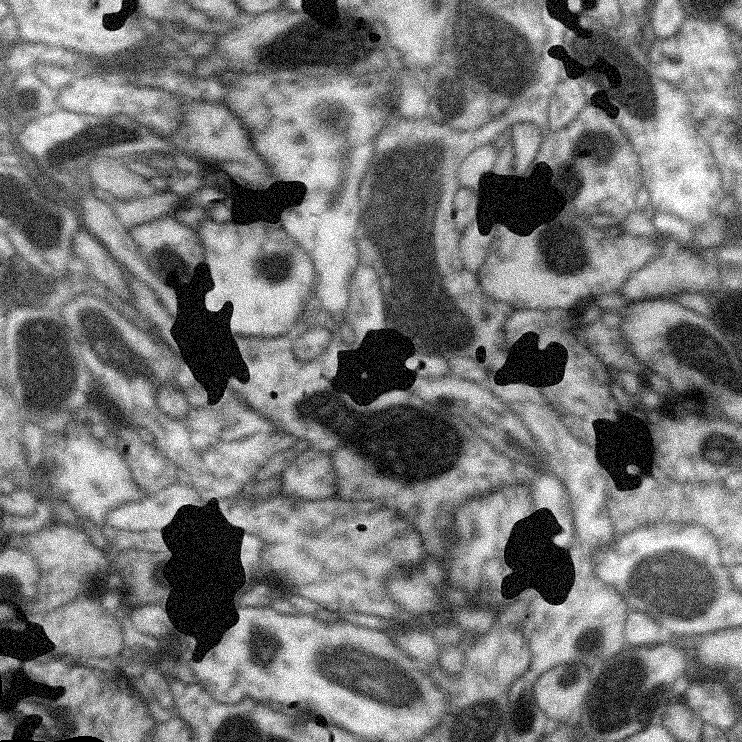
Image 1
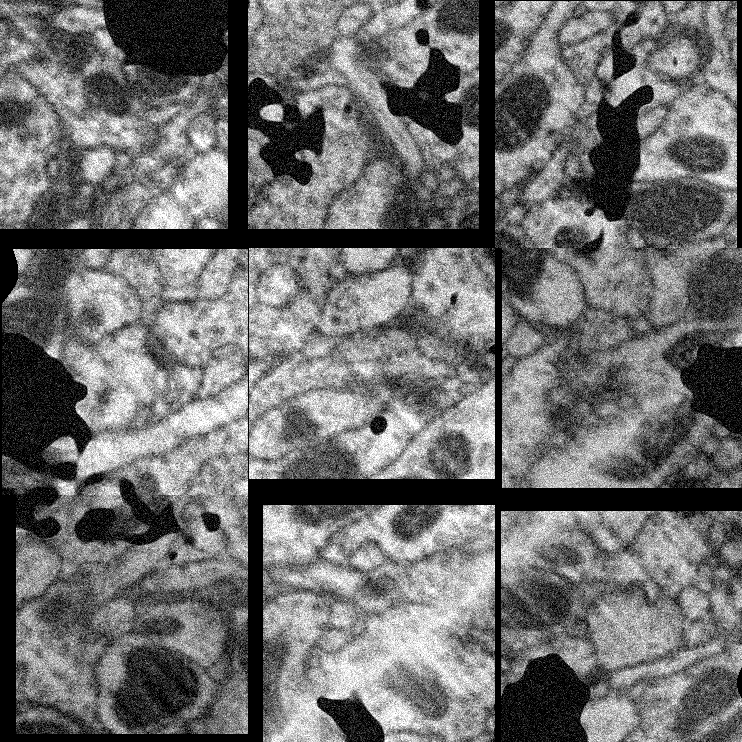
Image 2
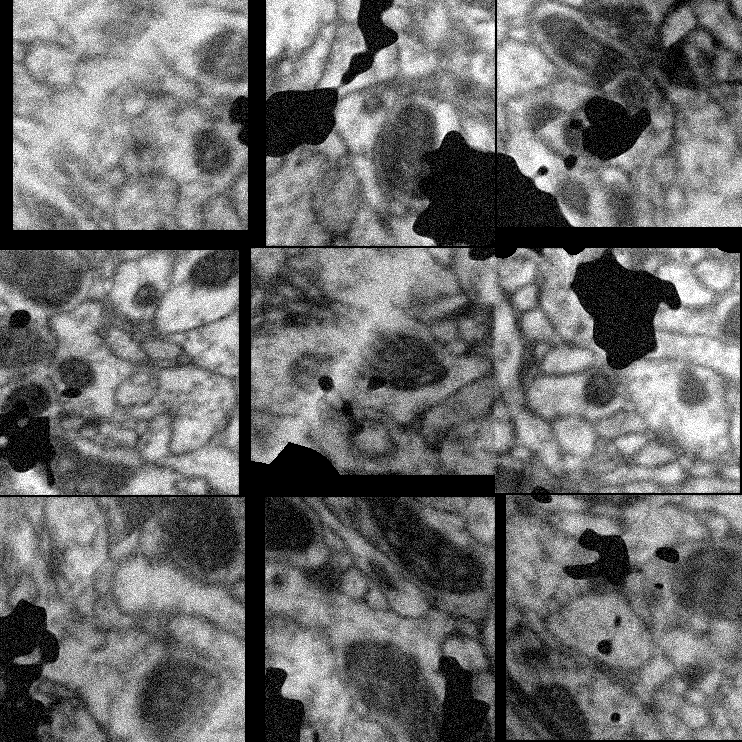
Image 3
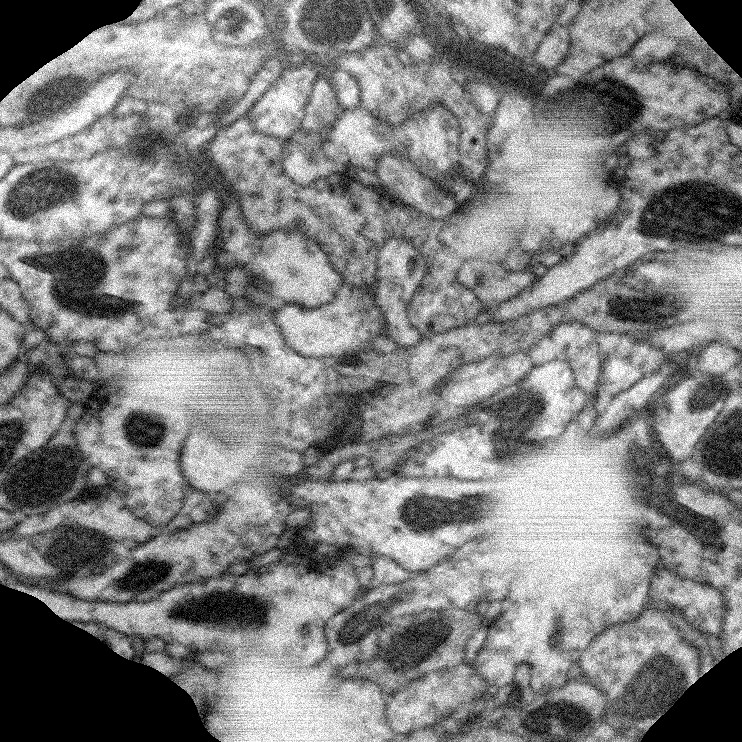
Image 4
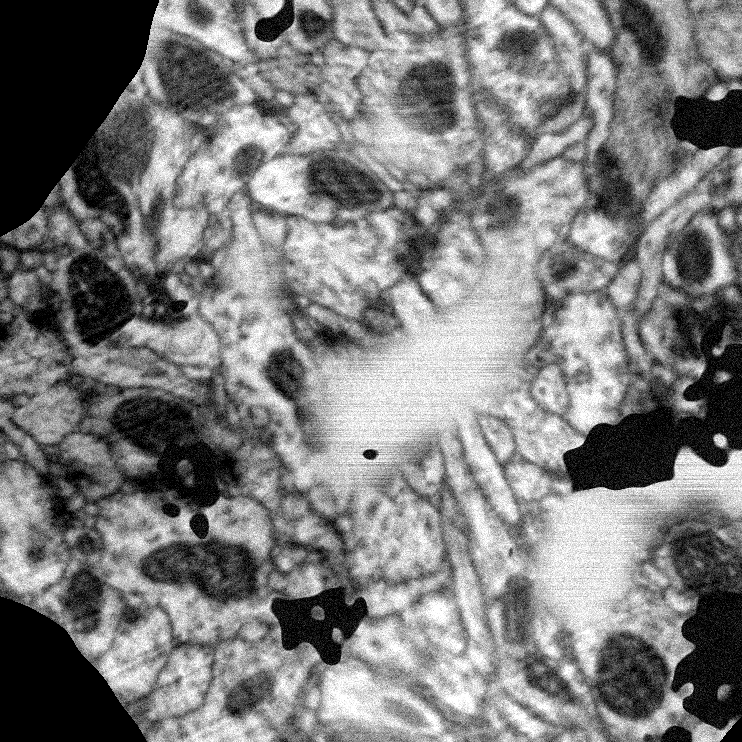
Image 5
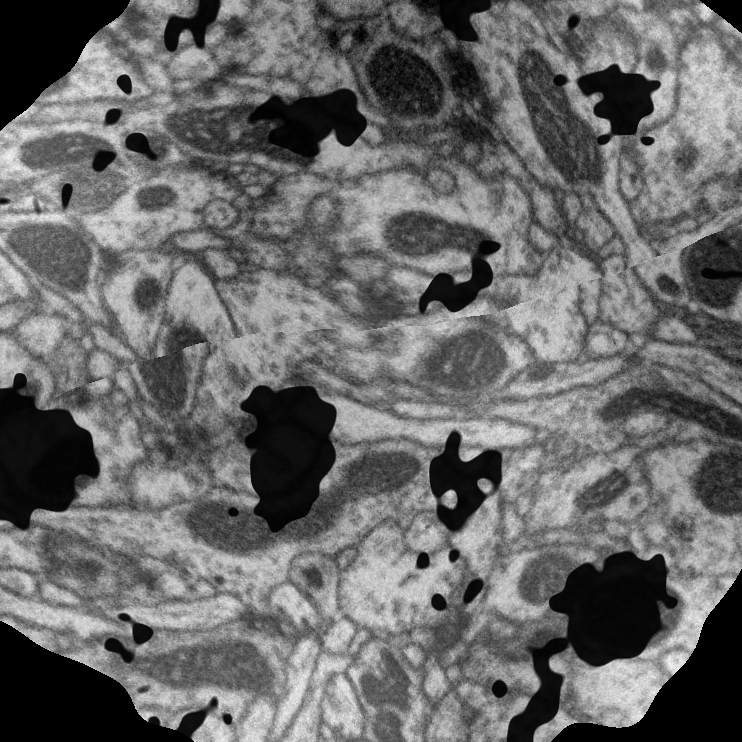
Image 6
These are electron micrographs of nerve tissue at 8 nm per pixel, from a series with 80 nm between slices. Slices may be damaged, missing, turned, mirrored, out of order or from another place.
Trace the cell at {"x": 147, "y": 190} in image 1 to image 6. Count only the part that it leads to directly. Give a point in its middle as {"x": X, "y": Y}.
{"x": 44, "y": 336}

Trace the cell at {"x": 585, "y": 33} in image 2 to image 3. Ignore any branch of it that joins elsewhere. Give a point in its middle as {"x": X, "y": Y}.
{"x": 274, "y": 520}

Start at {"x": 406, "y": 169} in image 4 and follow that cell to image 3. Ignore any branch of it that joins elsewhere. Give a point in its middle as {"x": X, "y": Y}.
{"x": 48, "y": 62}

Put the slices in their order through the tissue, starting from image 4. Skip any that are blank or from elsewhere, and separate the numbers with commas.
4, 2, 5, 6, 3, 1

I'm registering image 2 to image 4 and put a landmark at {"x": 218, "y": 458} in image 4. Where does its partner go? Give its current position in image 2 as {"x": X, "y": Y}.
{"x": 555, "y": 297}

